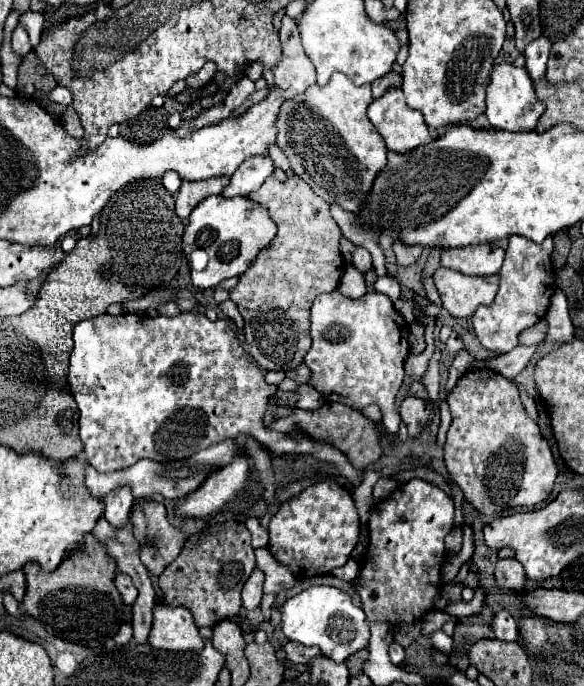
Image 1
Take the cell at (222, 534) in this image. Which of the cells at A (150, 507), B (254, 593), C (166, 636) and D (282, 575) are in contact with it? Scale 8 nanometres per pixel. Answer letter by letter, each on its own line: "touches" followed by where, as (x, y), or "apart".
A: touches (175, 558)
B: touches (242, 588)
C: touches (187, 609)
D: touches (254, 558)

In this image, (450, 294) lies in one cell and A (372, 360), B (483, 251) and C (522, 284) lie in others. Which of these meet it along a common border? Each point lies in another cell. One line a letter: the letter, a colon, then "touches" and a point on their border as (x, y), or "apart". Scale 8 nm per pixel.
A: apart
B: touches (468, 274)
C: touches (493, 298)

